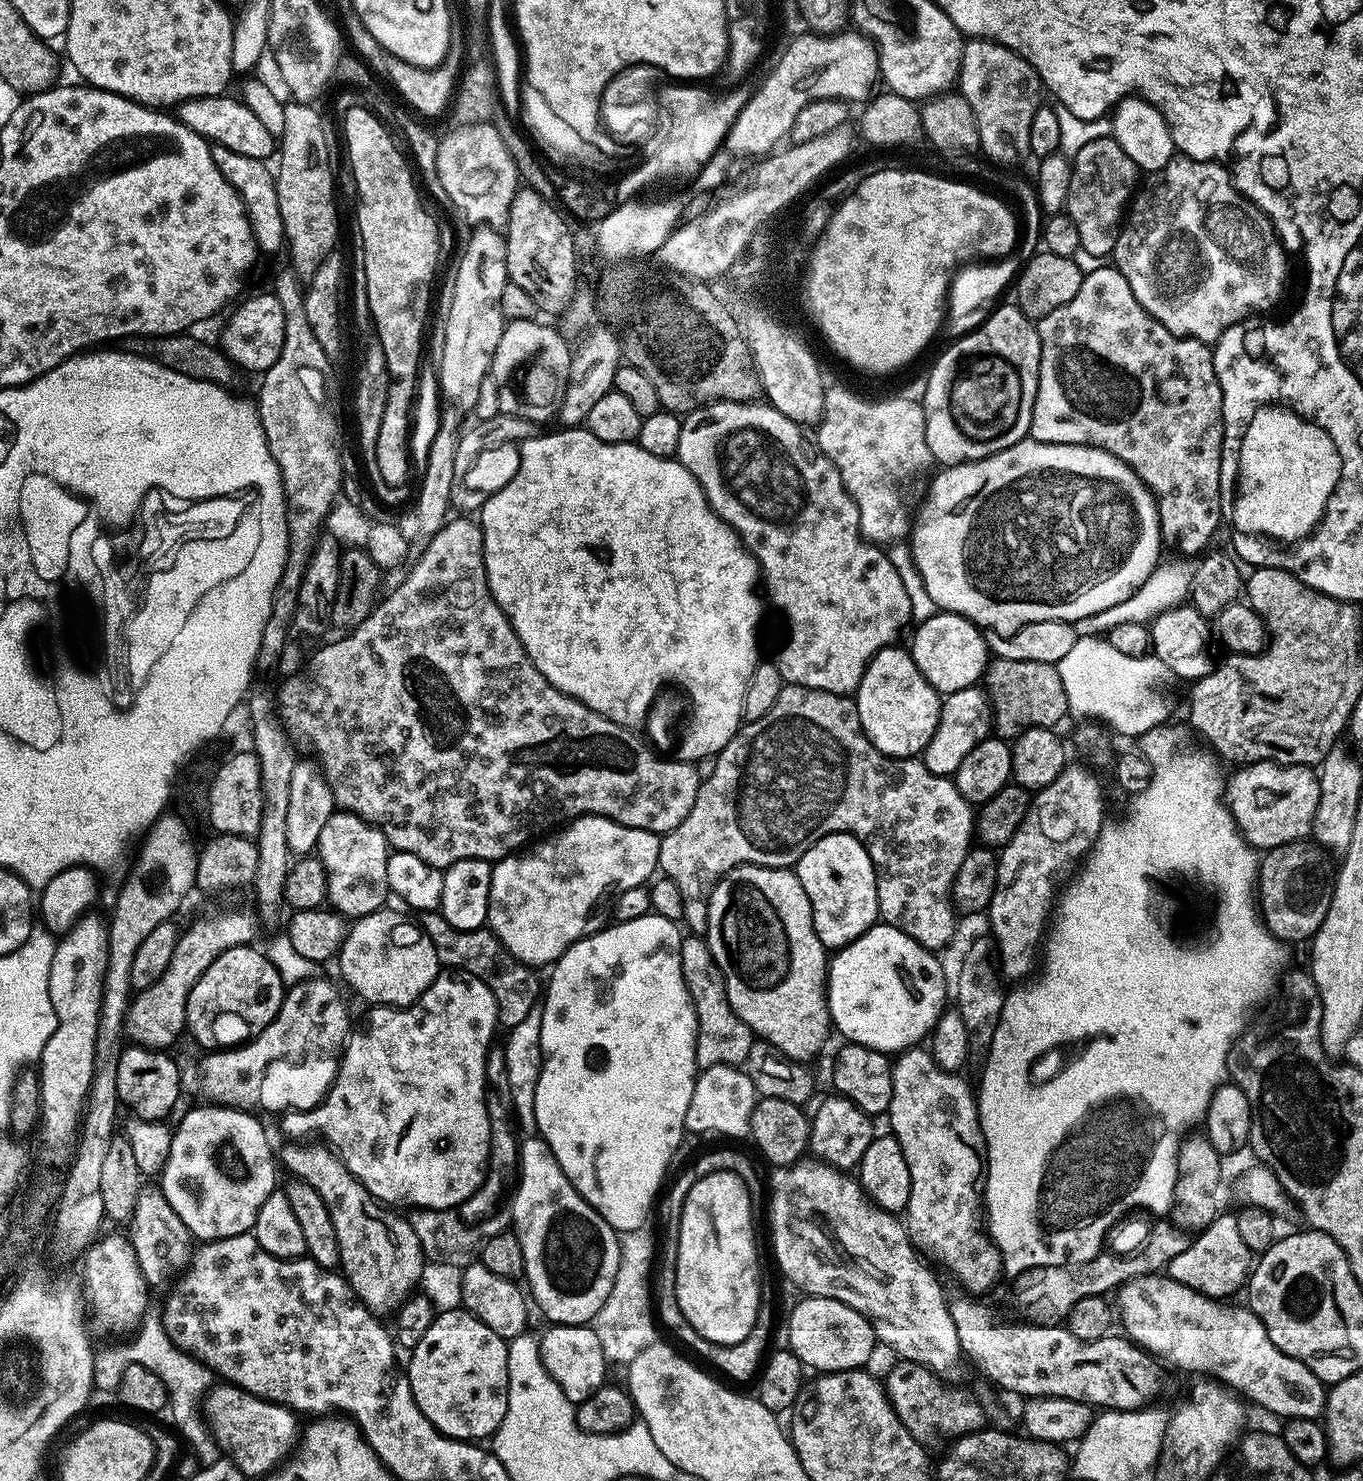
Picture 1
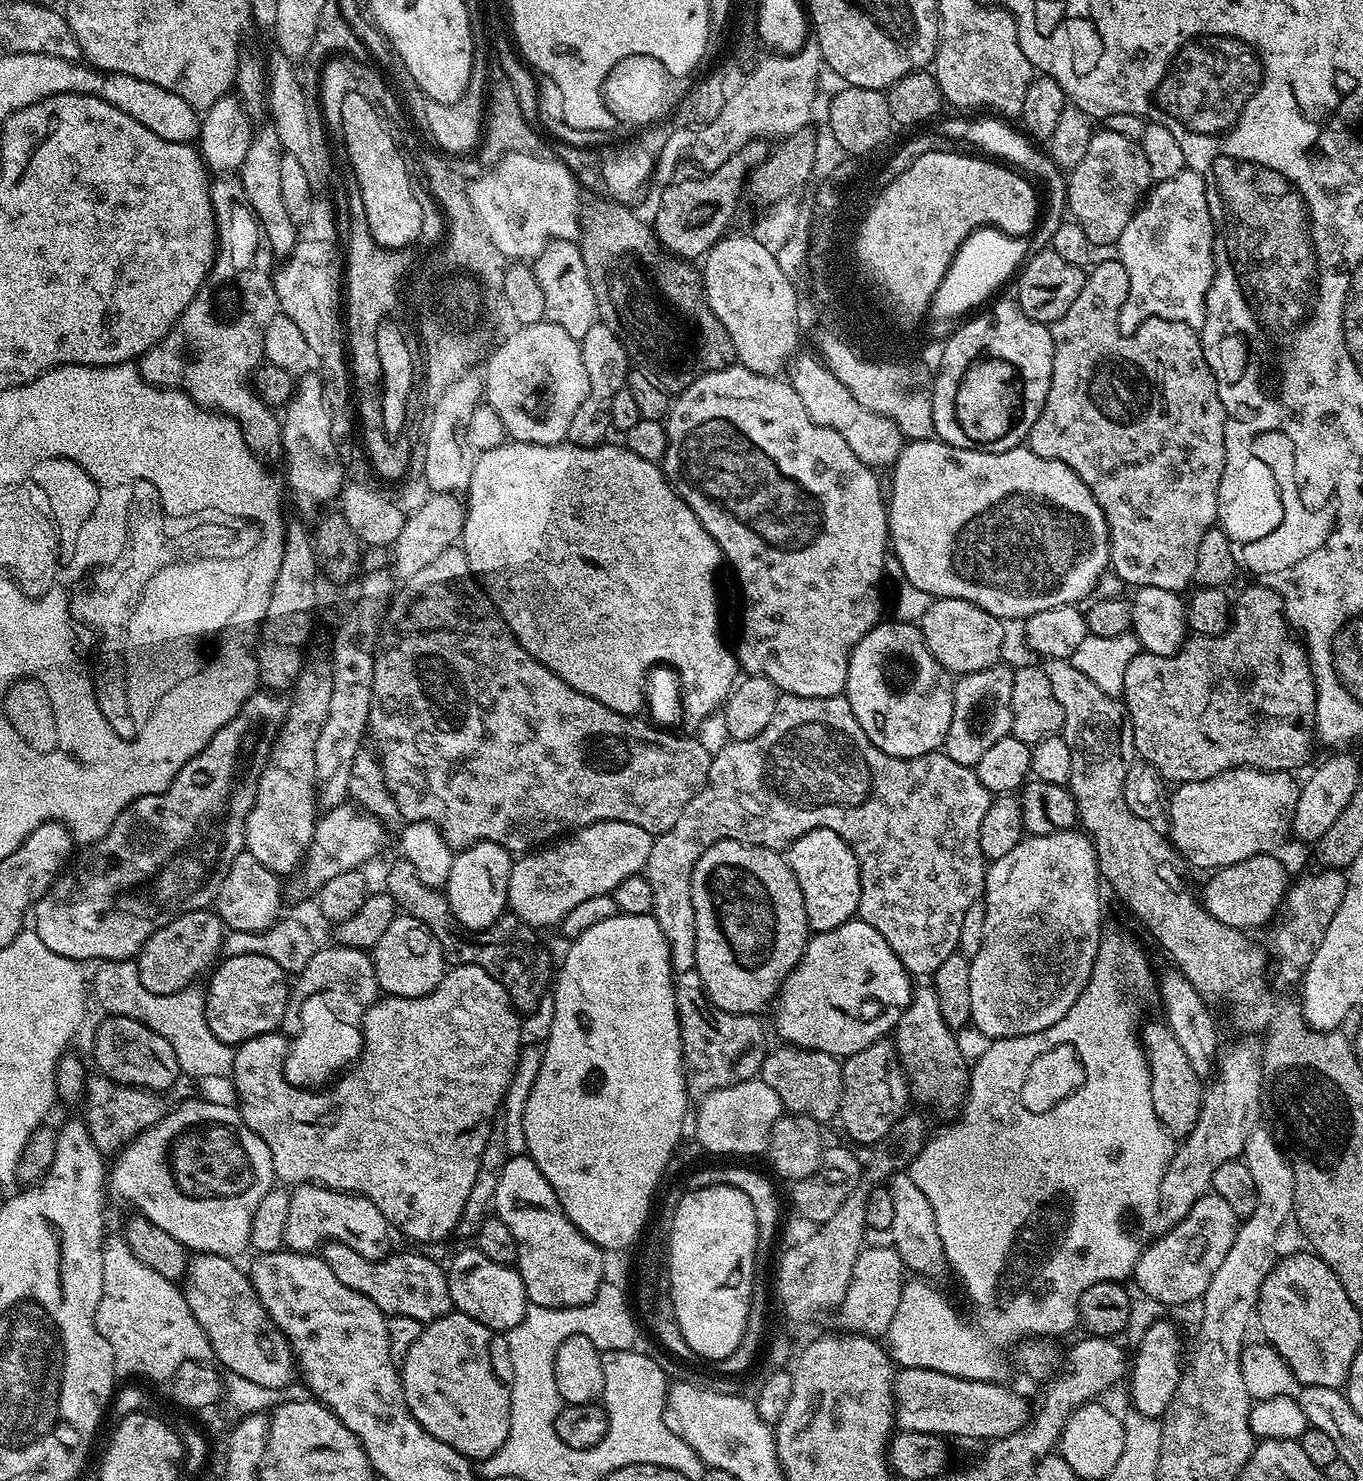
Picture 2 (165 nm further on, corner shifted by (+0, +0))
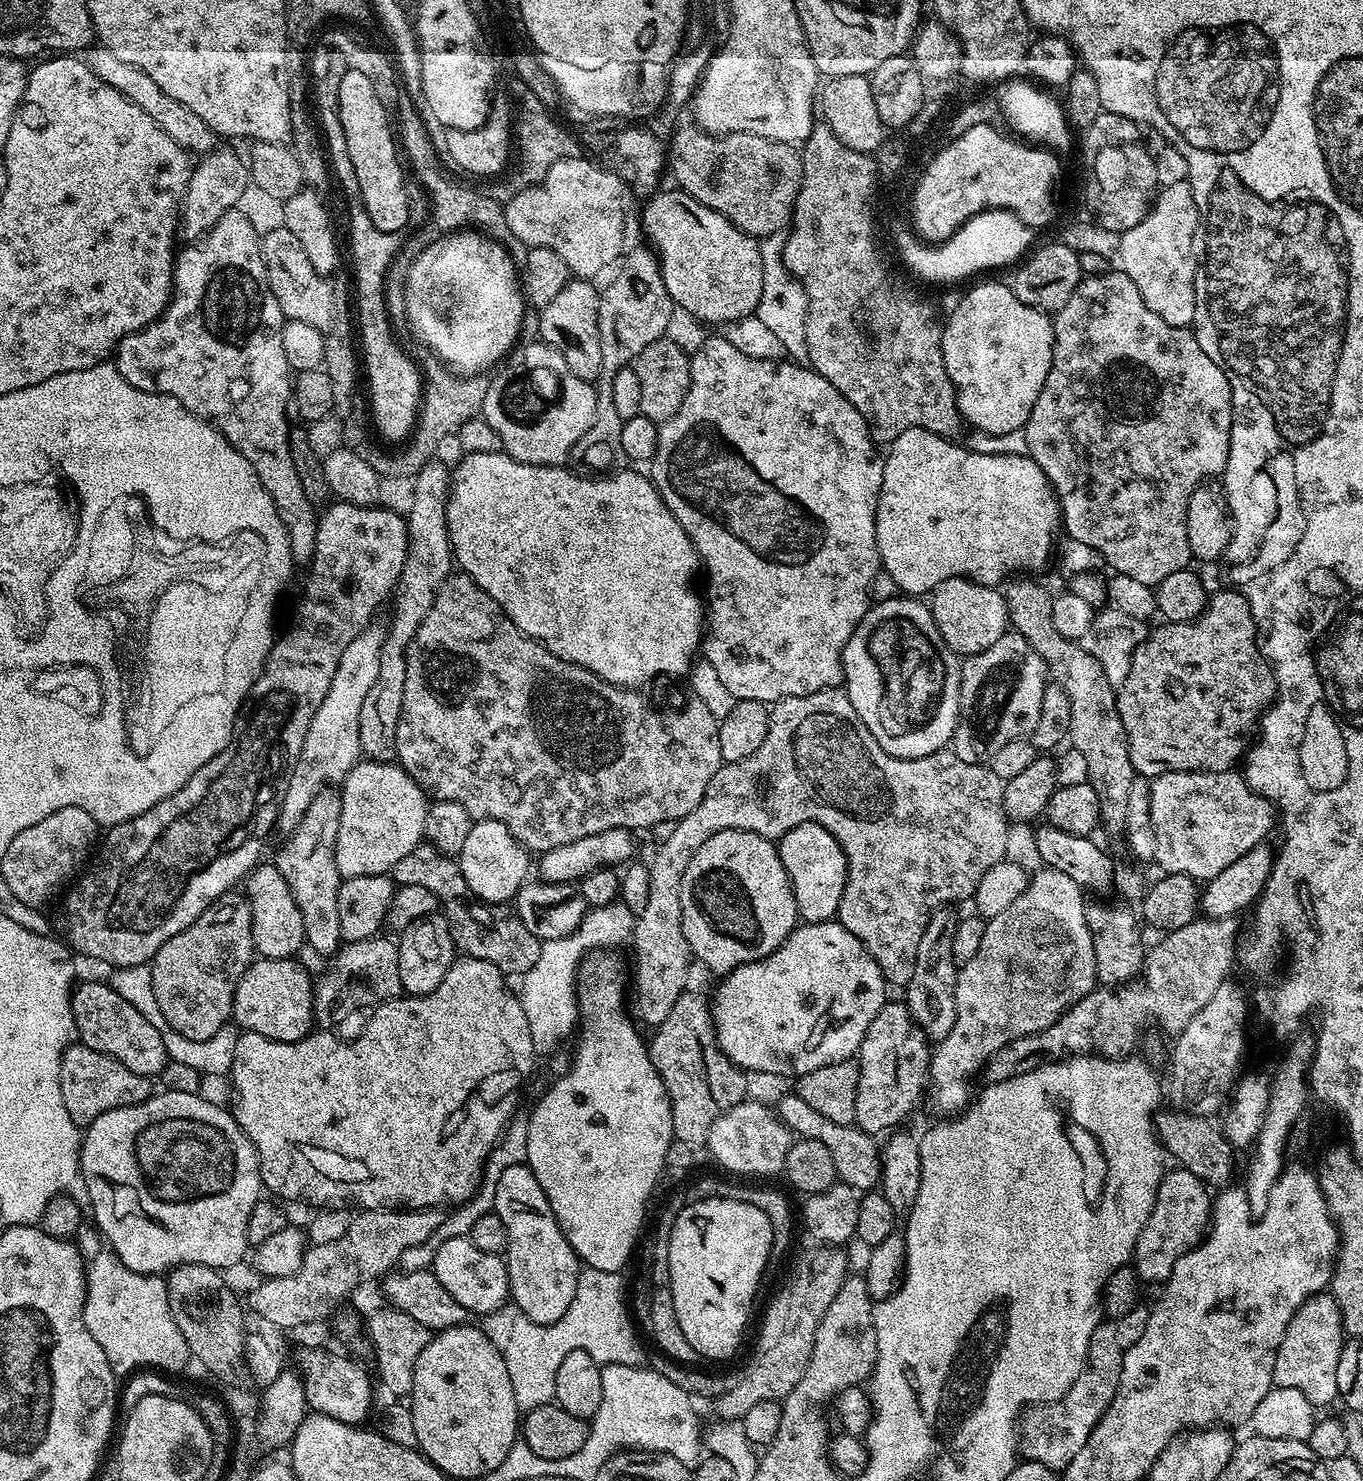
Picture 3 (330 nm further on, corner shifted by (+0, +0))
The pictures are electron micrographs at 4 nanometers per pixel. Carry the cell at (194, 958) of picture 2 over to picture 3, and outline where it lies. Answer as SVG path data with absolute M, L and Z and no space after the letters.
M229 890L219 896L182 934L174 934L151 958L158 1007L170 1026L185 1038L213 1038L232 1020L236 987L251 966L256 950L248 897L238 893Z

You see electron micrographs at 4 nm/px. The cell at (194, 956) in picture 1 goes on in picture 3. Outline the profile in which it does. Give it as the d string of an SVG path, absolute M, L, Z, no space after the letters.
M361 759L348 771L340 794L340 821L335 838L341 877L383 876L425 839L429 797L396 762Z

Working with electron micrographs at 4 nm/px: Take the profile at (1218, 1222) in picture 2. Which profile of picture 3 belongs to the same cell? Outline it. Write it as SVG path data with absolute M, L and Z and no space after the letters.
M1182 1166L1173 1169L1173 1172L1172 1169L1165 1171L1164 1177L1161 1178L1158 1194L1154 1198L1154 1210L1150 1218L1146 1218L1142 1234L1138 1234L1134 1267L1144 1282L1168 1280L1174 1270L1174 1262L1178 1262L1182 1254L1186 1254L1205 1239L1212 1218L1213 1197L1210 1195L1209 1185Z

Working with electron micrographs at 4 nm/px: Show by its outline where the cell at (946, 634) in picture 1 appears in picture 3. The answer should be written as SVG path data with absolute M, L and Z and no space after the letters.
M965 576L950 578L942 582L930 593L932 617L950 650L961 658L982 654L989 646L994 646L1004 632L1009 631L1008 603L999 587L979 584Z

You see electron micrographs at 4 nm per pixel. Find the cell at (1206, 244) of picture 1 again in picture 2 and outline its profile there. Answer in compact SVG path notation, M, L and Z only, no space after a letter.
M1191 170L1174 174L1174 178L1153 183L1146 199L1126 222L1118 245L1120 261L1126 266L1126 278L1130 278L1128 297L1118 314L1116 323L1125 333L1131 334L1150 316L1182 322L1197 330L1204 326L1204 299L1210 290L1212 275L1216 269L1214 239L1216 228L1212 225L1212 208L1208 205L1210 189L1203 176Z

